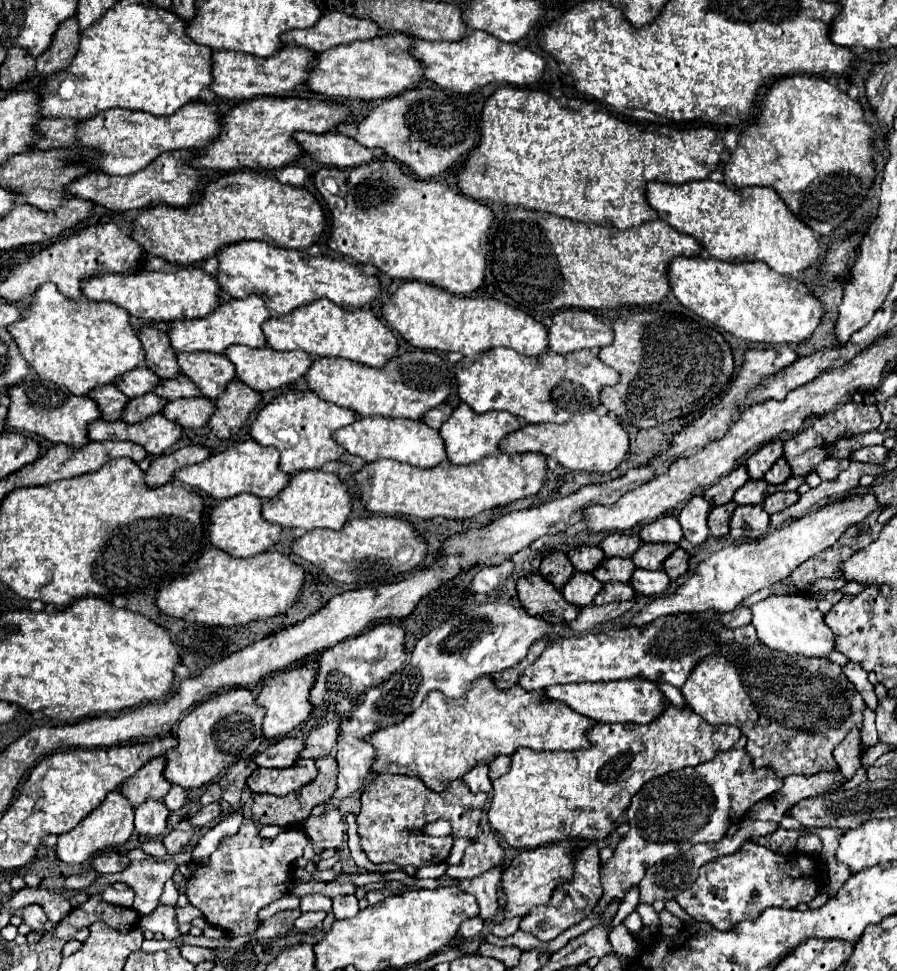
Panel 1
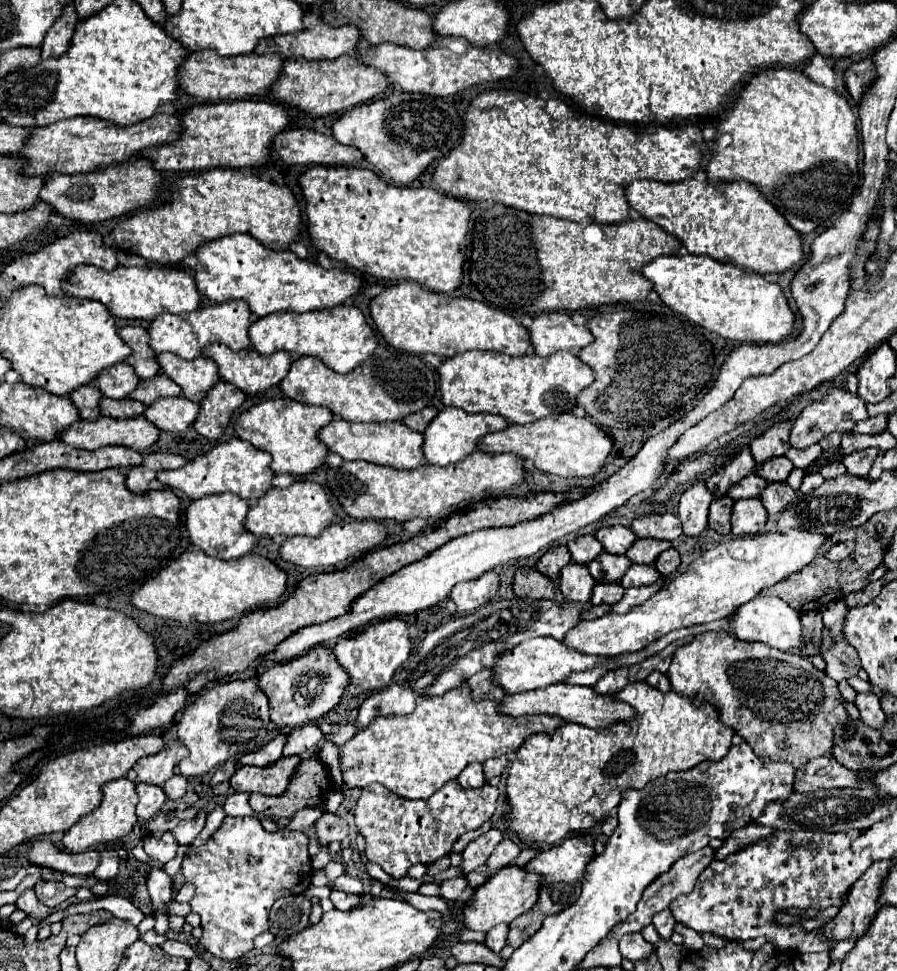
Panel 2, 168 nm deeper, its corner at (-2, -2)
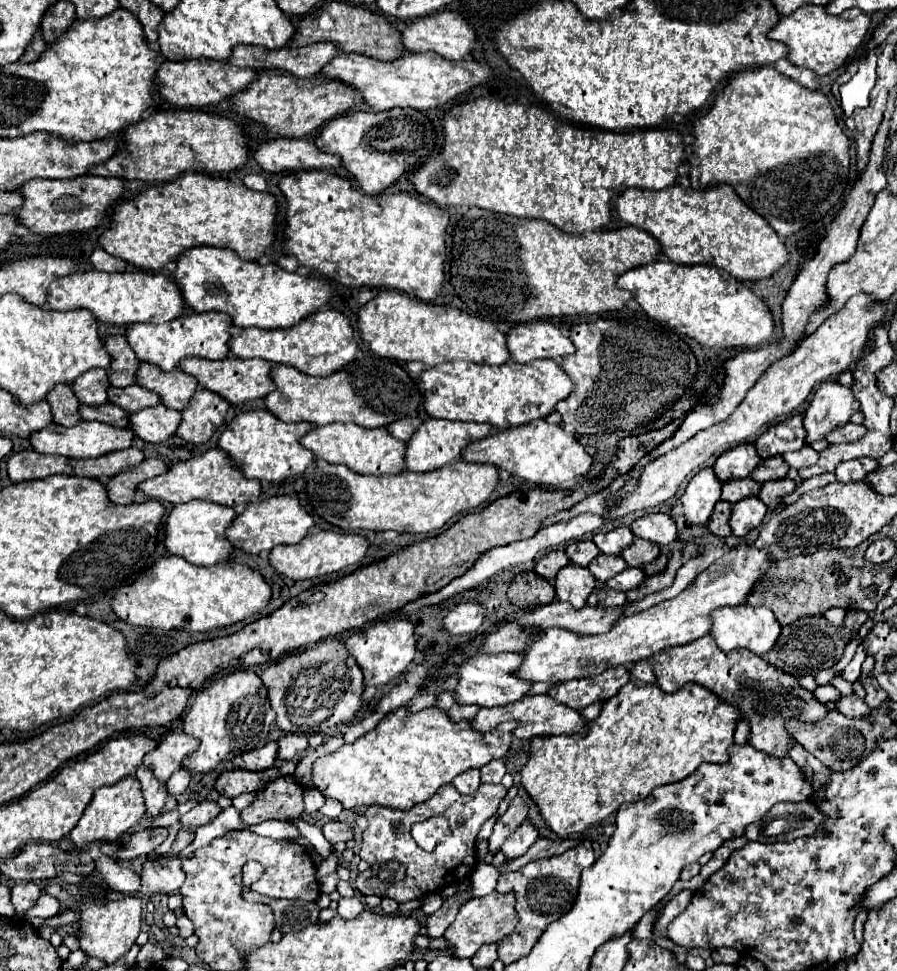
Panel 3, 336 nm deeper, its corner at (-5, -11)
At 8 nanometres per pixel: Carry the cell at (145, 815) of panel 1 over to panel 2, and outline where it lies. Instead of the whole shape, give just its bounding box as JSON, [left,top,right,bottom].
[136,782,166,820]

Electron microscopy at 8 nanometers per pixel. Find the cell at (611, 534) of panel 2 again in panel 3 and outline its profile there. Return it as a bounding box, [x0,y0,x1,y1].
[593,527,633,555]

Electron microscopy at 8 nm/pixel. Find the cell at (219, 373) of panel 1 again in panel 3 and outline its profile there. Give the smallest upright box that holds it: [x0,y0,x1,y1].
[137,363,199,411]

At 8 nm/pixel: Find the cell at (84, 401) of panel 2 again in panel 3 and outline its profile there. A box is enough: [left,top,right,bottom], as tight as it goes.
[47,385,81,427]

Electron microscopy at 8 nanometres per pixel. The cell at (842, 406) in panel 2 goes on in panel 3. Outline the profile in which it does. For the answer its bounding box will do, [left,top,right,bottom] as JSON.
[803,381,859,445]

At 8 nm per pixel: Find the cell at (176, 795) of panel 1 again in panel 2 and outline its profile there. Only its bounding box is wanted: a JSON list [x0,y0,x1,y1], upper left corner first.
[162,774,186,800]

